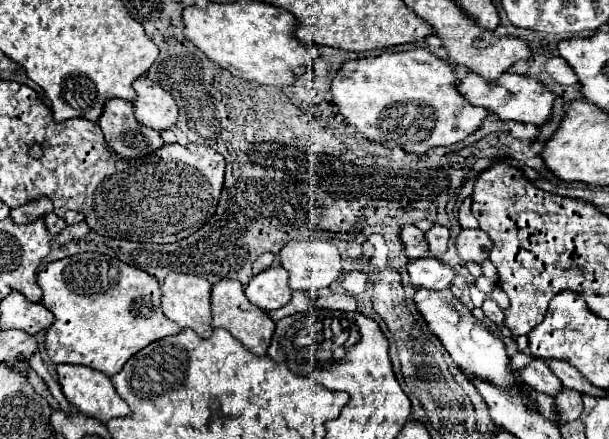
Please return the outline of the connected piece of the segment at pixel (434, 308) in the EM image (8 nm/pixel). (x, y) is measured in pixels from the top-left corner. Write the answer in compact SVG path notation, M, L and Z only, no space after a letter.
M416 290L414 302L416 302L416 308L420 310L420 314L424 316L430 332L440 338L440 342L444 344L444 348L448 350L448 354L452 356L452 360L456 362L456 366L462 372L482 378L482 380L494 384L496 388L502 388L504 392L520 396L526 402L526 408L530 412L540 414L538 406L526 394L526 384L510 368L510 356L506 352L504 342L496 334L492 334L482 320L476 320L472 316L472 312L450 290L442 290L442 292Z

